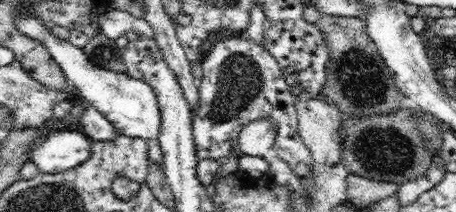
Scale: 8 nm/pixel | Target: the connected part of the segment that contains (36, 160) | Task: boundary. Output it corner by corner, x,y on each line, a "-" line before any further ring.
77,130
50,131
34,143
30,161
41,173
58,175
88,161
92,142
88,135

